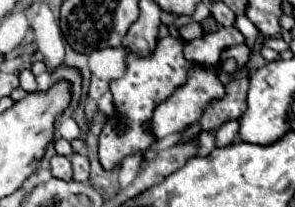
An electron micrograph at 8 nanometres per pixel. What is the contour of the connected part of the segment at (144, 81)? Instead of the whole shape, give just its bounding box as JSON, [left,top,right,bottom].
[99,35,197,171]

